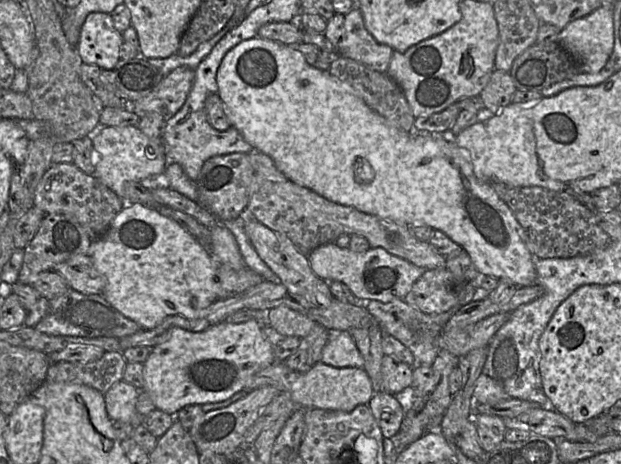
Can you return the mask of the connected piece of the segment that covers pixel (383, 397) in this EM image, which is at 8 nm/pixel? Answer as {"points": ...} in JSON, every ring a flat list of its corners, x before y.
{"points":[[385,391,374,393,367,404,384,438,394,438,400,430,404,410,397,398]]}

